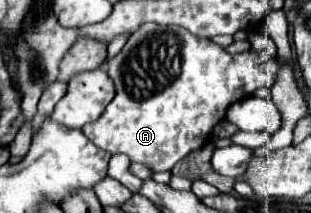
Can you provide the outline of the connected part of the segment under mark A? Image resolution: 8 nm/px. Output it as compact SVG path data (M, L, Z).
M143 24L123 46L123 50L109 62L107 74L115 82L115 98L93 124L83 128L85 136L109 154L127 154L131 162L141 162L153 172L171 170L187 154L199 150L209 142L211 132L219 120L225 118L227 108L255 94L259 88L271 88L277 74L277 60L255 50L243 54L229 54L207 38L197 38L181 26Z

